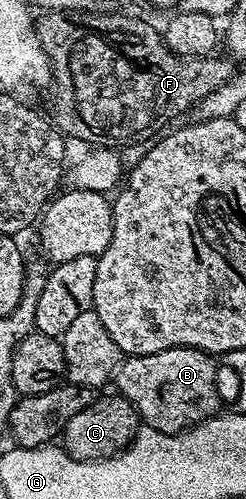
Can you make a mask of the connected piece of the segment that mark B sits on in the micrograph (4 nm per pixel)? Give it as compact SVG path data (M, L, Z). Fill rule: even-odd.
M190 346L135 354L126 357L115 371L116 393L135 407L144 425L164 434L179 434L218 413L221 398L217 395L217 366L213 362L214 355Z

